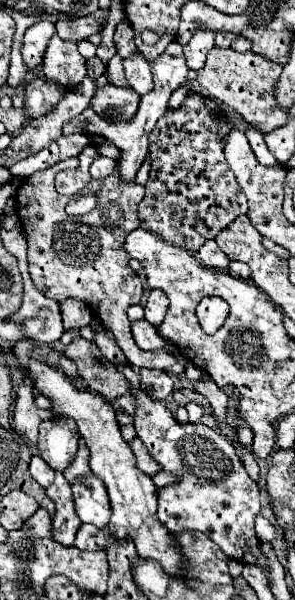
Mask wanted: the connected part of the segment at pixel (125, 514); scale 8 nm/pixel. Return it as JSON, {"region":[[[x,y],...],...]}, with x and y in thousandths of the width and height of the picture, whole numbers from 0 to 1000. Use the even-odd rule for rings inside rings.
{"region":[[[105,603],[92,627],[112,633],[112,647],[159,660],[180,673],[173,687],[180,690],[227,690],[234,697],[254,700],[268,723],[288,730],[295,747],[308,750],[308,783],[349,797],[356,813],[369,820],[376,833],[376,870],[369,883],[383,897],[424,897],[437,893],[464,913],[464,923],[478,930],[519,930],[532,933],[553,950],[580,960],[614,953],[614,940],[627,930],[607,923],[600,903],[586,900],[586,890],[559,883],[559,877],[532,867],[532,810],[519,807],[512,797],[498,797],[458,773],[458,760],[437,747],[437,740],[417,733],[403,723],[403,707],[390,697],[383,677],[336,657],[315,657],[302,650],[261,650],[234,630],[214,627],[207,617],[186,617],[159,607]]]}

